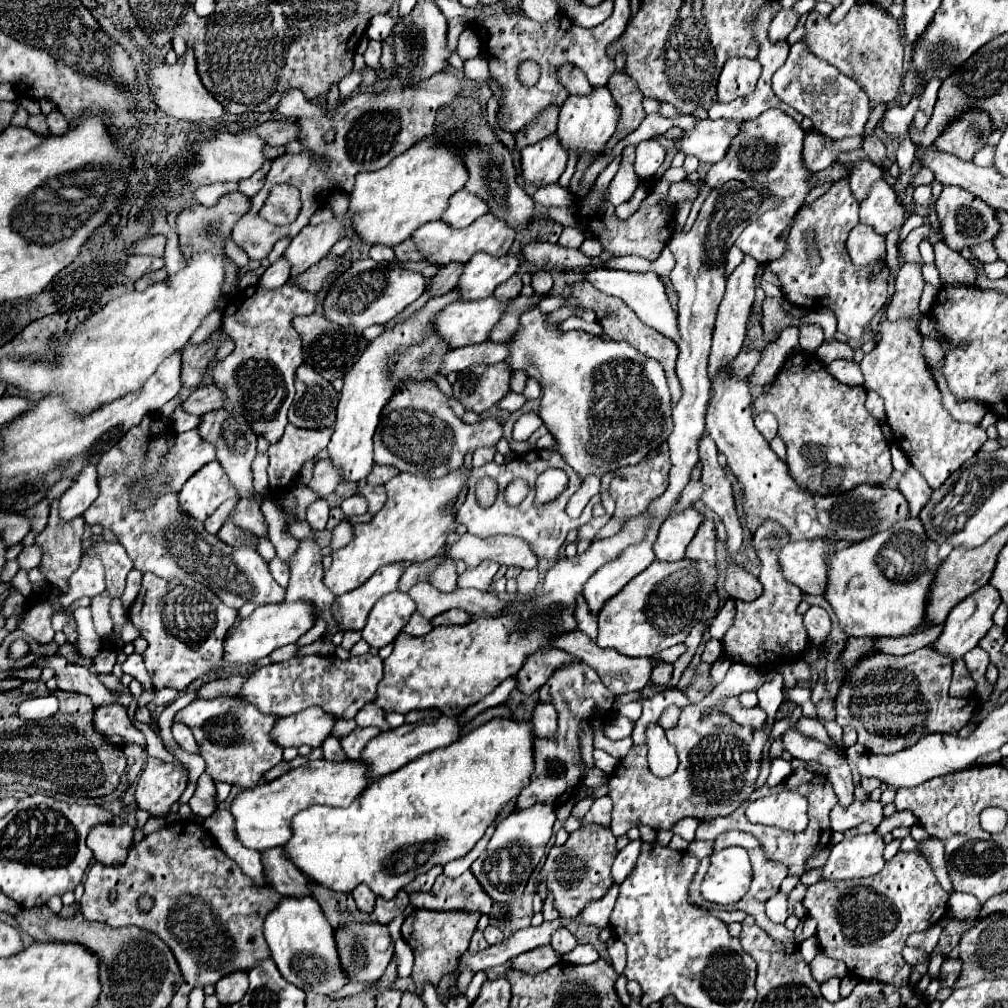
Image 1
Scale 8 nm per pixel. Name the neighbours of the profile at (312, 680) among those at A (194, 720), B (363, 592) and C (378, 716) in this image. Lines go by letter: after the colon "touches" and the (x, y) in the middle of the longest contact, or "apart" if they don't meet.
A: touches (256, 707)
B: apart
C: touches (362, 707)

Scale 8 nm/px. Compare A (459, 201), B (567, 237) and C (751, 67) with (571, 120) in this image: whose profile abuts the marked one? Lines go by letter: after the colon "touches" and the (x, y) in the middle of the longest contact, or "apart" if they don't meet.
A: apart
B: apart
C: apart

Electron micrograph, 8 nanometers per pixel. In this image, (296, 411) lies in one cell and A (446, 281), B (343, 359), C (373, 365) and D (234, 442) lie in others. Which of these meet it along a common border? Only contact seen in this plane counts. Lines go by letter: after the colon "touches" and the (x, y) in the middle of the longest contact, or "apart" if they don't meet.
A: apart
B: touches (318, 372)
C: touches (336, 409)
D: apart

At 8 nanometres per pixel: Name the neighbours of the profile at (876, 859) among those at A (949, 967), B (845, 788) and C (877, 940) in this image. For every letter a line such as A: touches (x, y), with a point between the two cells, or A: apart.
A: apart
B: apart
C: touches (855, 878)

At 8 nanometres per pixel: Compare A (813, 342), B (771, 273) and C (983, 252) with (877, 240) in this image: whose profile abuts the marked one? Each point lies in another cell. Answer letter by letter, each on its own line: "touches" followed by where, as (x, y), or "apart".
A: apart
B: touches (847, 249)
C: apart

